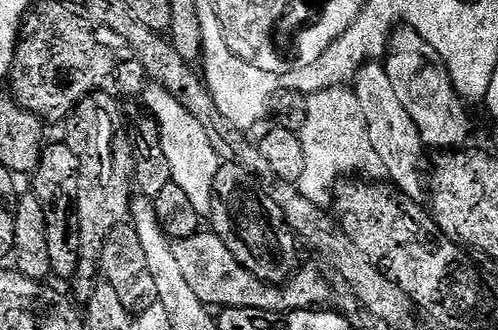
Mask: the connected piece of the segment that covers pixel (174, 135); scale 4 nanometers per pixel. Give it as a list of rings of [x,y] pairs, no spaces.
[[[148,85],[143,88],[142,100],[148,106],[147,114],[156,120],[160,131],[162,150],[170,161],[171,182],[179,185],[186,193],[186,198],[193,203],[194,209],[202,217],[212,214],[212,198],[214,197],[214,177],[220,168],[222,157],[210,145],[210,137],[206,137],[206,129],[202,129],[202,121],[194,117],[166,88],[159,85]]]

